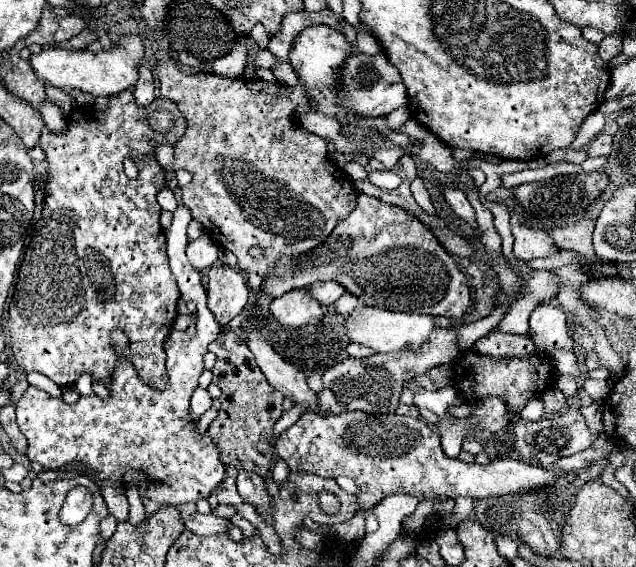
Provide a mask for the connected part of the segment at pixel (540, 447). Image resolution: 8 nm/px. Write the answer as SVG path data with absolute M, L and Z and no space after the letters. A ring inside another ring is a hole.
M572 407L564 409L558 417L552 417L552 419L540 419L534 423L520 419L514 423L512 433L516 437L514 449L518 451L520 459L524 463L532 463L532 465L538 465L544 469L548 469L554 463L554 459L580 453L580 451L592 447L592 443L594 443L584 415L580 413L580 409L572 409Z

